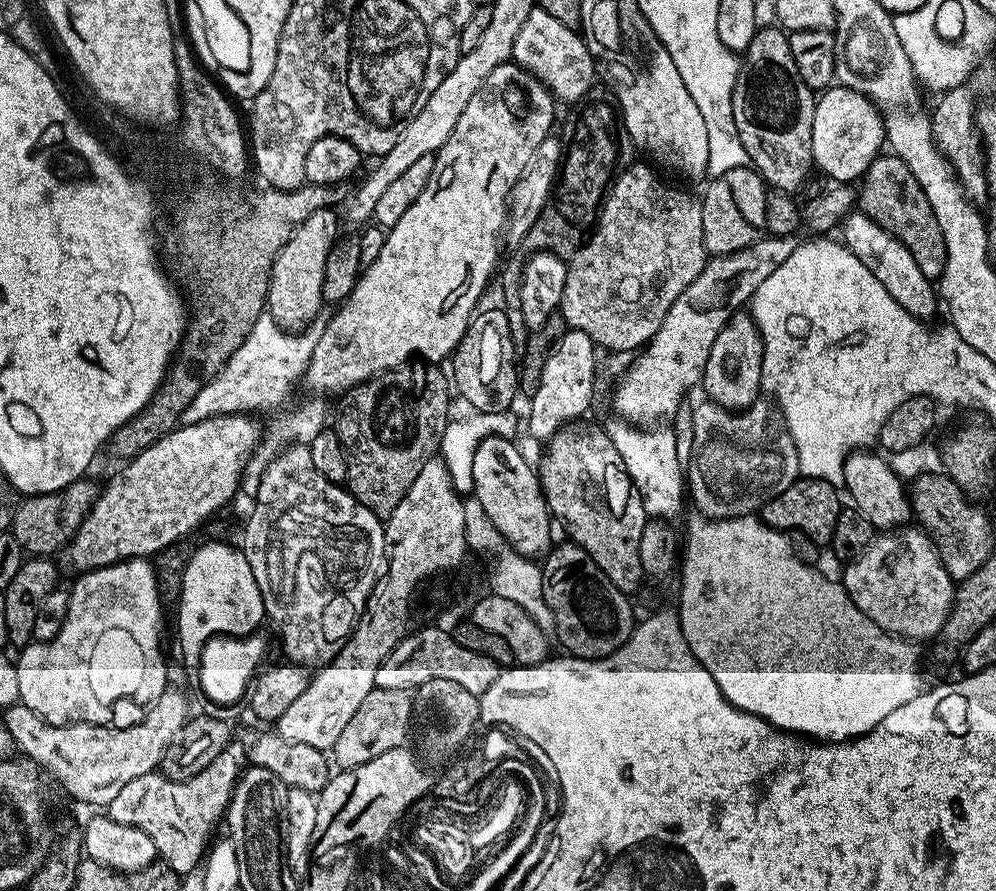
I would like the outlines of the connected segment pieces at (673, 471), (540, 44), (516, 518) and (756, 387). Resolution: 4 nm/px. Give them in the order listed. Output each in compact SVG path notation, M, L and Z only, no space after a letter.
M616 422L616 425L610 428L614 447L625 462L634 488L640 492L647 515L652 518L673 518L672 516L679 514L684 500L686 504L686 472L682 467L682 456L680 460L679 454L676 453L676 436L668 428L670 427L657 426L649 430L647 427L633 427L625 422Z
M540 5L526 16L514 38L513 63L539 78L553 97L561 103L575 104L589 91L596 80L594 58L584 38L573 28L564 26Z
M500 436L486 437L474 453L473 493L482 504L487 518L505 536L516 552L531 558L540 558L553 547L552 524L553 517L544 501L544 491L540 489L540 478L535 467L528 465L528 460L516 449L517 441Z
M739 310L722 326L714 344L702 381L702 389L711 403L722 406L727 412L742 412L755 400L761 399L762 389L762 338L760 326L747 311Z

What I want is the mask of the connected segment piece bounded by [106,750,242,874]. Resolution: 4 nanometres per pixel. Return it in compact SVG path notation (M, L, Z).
M234 752L218 754L206 770L189 780L167 780L159 771L142 774L142 778L122 786L122 791L106 806L106 815L114 823L145 831L154 842L157 857L174 871L185 874L199 869L209 851L212 831L219 820L221 823L242 771Z

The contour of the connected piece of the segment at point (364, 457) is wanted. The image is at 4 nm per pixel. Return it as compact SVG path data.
M416 362L411 366L391 368L389 372L382 372L379 376L374 376L362 384L356 385L355 388L349 388L348 391L345 391L343 395L339 397L341 400L337 402L336 410L334 406L334 420L336 416L334 431L338 434L338 438L342 442L344 453L348 455L348 479L346 481L346 487L356 501L362 506L366 506L378 517L387 518L391 514L394 510L394 506L398 506L398 502L402 502L406 490L410 490L410 482L414 482L414 478L418 478L418 470L422 470L422 466L427 460L433 459L440 451L443 431L446 430L450 419L450 413L448 413L448 388L450 392L450 380L446 375L445 369L443 372L440 368L443 367L437 366L432 362Z

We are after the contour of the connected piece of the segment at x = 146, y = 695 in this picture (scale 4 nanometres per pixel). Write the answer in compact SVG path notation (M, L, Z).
M137 558L134 560L122 560L105 568L94 568L90 572L83 573L79 577L80 580L73 588L70 588L68 598L68 613L66 614L66 622L62 626L62 630L58 630L58 634L52 640L42 640L33 642L19 653L20 660L15 661L17 670L18 694L20 695L19 703L25 704L30 710L34 710L34 714L38 714L38 718L42 718L48 724L78 724L85 719L91 718L93 721L100 722L112 712L112 707L119 700L124 700L129 696L132 700L145 700L151 702L160 697L165 688L169 687L168 682L168 664L164 660L164 652L160 649L160 627L164 624L164 608L162 603L161 591L157 585L156 570L147 559Z

